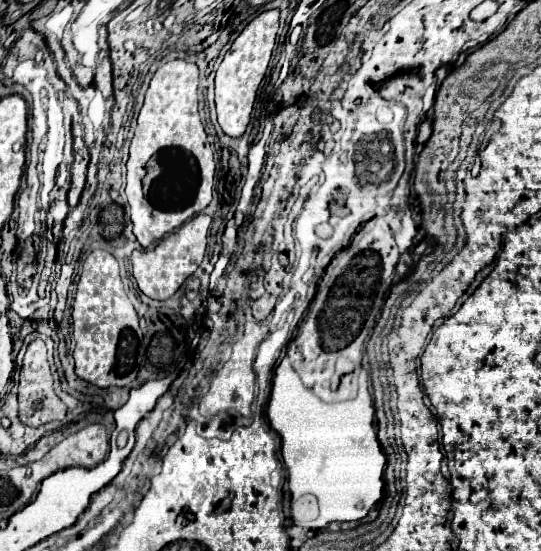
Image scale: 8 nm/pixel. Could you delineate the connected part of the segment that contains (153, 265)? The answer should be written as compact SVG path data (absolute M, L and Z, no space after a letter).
M206 214L194 216L190 222L174 230L168 238L160 240L154 248L146 250L134 250L130 256L132 262L132 274L136 278L138 288L154 300L168 300L174 296L174 292L184 284L186 278L190 278L196 268L200 266L204 254L206 254L206 244L208 244L208 228L210 228L212 218Z

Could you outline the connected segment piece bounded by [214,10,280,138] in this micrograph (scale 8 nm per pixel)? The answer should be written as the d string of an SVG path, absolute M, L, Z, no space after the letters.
M268 10L262 12L260 16L256 16L246 28L244 32L234 40L232 48L228 50L228 54L224 56L222 64L216 70L216 84L214 84L214 92L216 92L216 110L218 110L218 124L222 128L222 132L230 138L238 138L246 132L248 122L250 122L250 114L254 108L254 100L256 100L256 92L260 88L260 82L268 70L270 64L270 56L276 44L276 34L278 34L278 10Z

